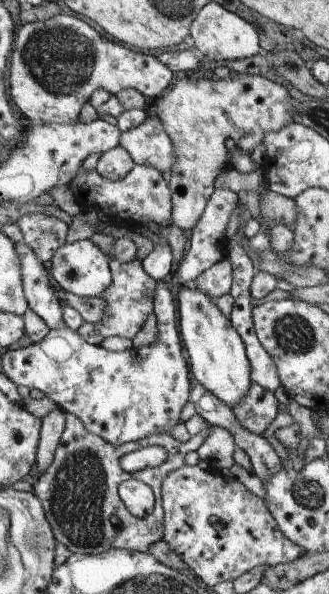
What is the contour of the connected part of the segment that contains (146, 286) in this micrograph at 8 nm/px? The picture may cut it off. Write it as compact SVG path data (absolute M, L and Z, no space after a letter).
M111 257L110 266L114 279L107 291L100 295L104 305L107 305L102 315L104 319L96 321L94 327L103 338L122 337L132 340L136 333L140 333L140 329L144 329L144 325L148 325L148 317L156 313L155 295L158 282L143 268L142 260L134 258L124 263Z

